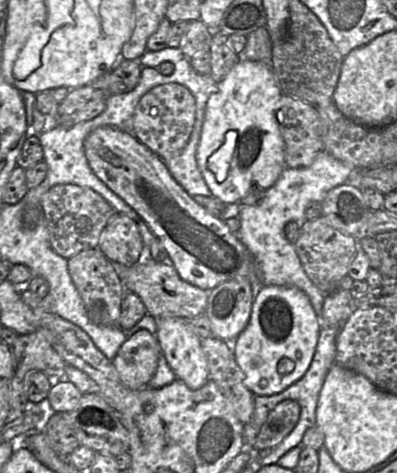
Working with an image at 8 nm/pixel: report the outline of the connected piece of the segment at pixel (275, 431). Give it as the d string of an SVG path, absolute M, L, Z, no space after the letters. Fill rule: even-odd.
M286 399L270 411L253 445L253 451L273 449L290 434L300 417L297 401Z

